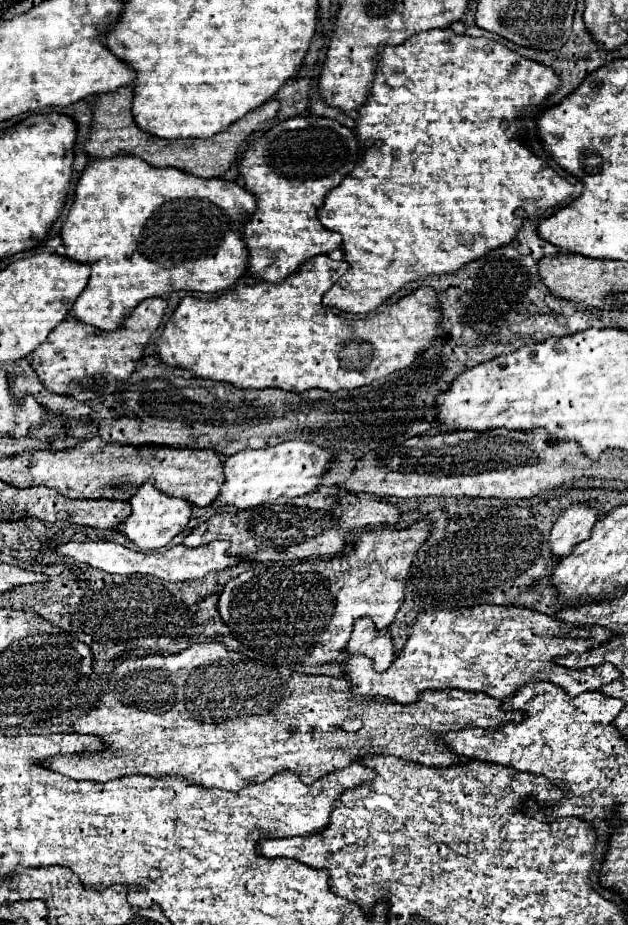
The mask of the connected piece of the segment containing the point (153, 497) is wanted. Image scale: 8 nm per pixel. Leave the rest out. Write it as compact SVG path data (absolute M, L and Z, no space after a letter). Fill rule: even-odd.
M145 482L139 488L139 492L129 500L129 504L131 504L133 512L121 524L121 530L141 550L159 550L159 548L167 546L179 532L185 530L185 526L191 518L191 504L187 500L161 494L151 482Z

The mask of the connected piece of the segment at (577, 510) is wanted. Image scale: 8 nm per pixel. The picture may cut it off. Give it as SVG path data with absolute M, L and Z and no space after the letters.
M587 504L569 506L551 528L551 552L559 558L565 558L573 546L591 536L591 528L597 522L597 510Z

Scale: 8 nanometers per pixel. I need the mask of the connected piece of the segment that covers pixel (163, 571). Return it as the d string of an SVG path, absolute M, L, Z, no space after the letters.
M215 540L215 542L211 542L207 546L199 546L199 548L187 548L187 546L179 544L165 552L161 550L161 552L147 552L147 554L133 552L133 550L125 548L123 544L115 544L115 542L67 542L67 544L59 544L55 550L63 556L69 556L77 562L89 564L89 566L109 572L109 574L151 574L151 576L157 576L157 578L169 580L169 582L189 582L189 580L203 578L211 572L225 570L225 568L241 562L239 558L227 556L225 554L227 548L229 548L229 542Z

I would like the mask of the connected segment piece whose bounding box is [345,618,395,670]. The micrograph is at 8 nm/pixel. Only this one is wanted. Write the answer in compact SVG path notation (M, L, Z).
M359 618L353 624L351 640L347 644L347 654L365 654L375 660L377 670L387 670L393 662L395 650L389 632L379 632L371 618Z

